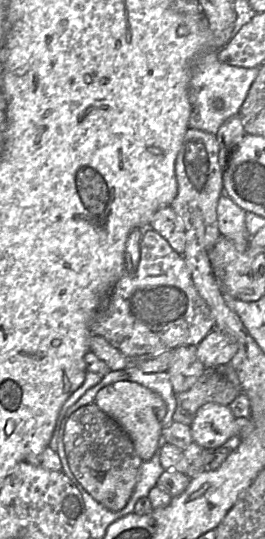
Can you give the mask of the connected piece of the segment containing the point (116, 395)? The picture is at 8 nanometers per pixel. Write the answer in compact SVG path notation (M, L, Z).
M118 381L103 387L95 396L95 405L113 418L130 437L142 461L152 458L162 433L166 403L152 390L132 381Z

